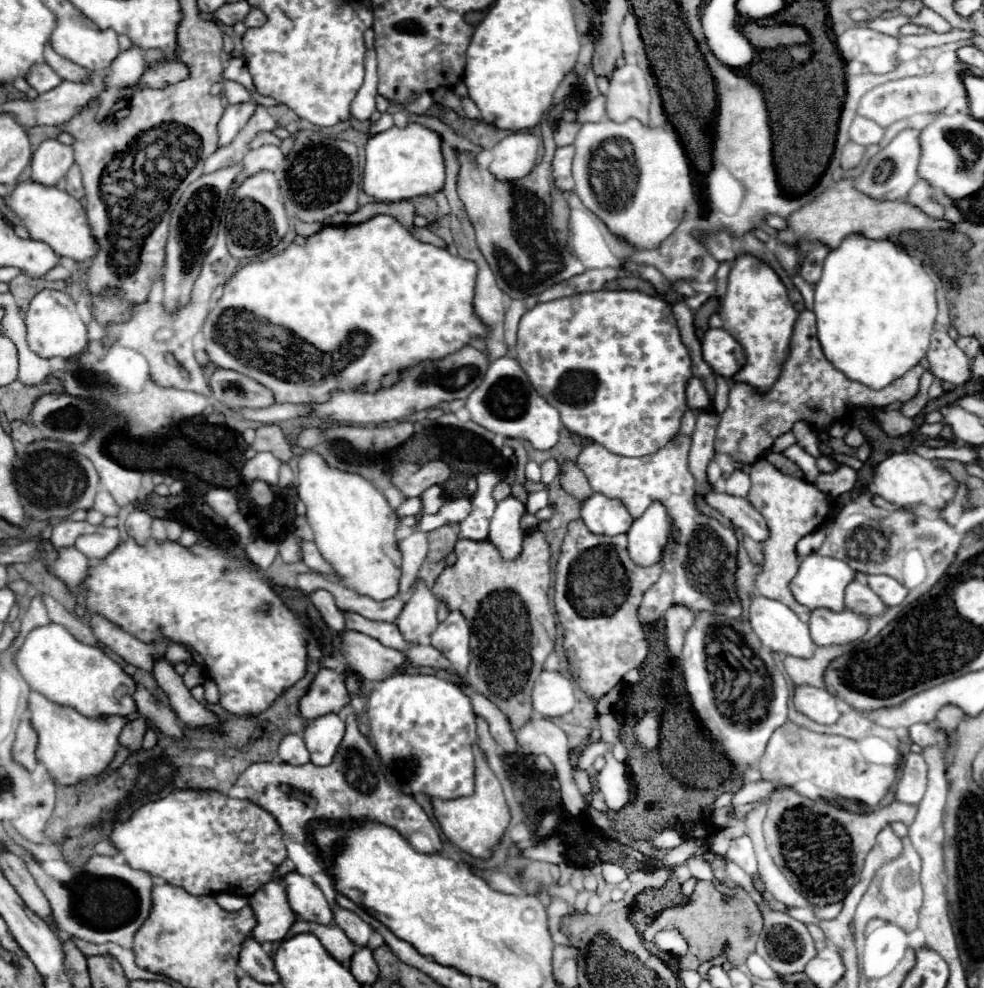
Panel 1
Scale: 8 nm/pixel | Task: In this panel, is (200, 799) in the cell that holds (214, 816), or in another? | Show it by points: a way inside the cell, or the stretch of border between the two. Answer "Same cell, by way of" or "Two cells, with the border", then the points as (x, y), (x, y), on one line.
Same cell, by way of (199, 816)

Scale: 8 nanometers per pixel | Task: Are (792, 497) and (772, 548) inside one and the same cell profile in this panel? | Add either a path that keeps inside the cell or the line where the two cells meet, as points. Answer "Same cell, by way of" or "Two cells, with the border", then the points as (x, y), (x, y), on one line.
Same cell, by way of (786, 518)

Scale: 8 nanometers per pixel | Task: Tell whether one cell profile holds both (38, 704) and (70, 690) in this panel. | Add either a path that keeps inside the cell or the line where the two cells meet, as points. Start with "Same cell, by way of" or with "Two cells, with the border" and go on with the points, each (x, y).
Two cells, with the border (34, 691), (43, 694), (43, 696), (46, 696), (51, 702), (55, 702), (55, 704), (70, 706), (85, 716), (90, 716), (91, 718), (100, 717)

